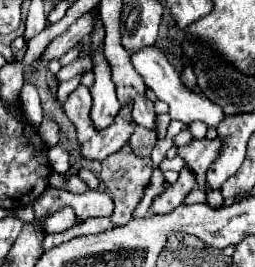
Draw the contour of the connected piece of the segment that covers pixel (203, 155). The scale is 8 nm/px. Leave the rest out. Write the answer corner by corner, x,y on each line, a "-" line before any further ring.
192,139
186,147
178,147
178,155
184,157
186,165
190,171
194,171
198,185
202,187
202,183
206,183
204,175
206,169
210,167
210,163
218,157
218,139
208,141
208,139

